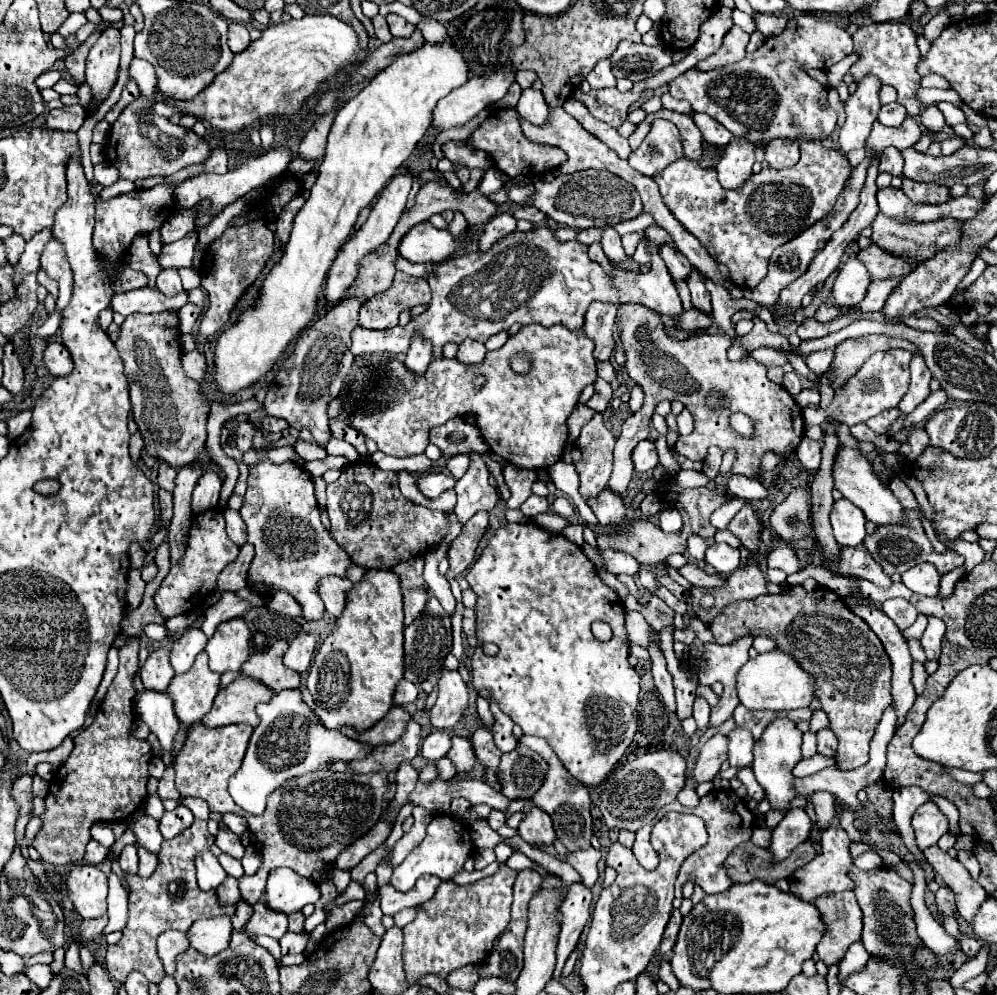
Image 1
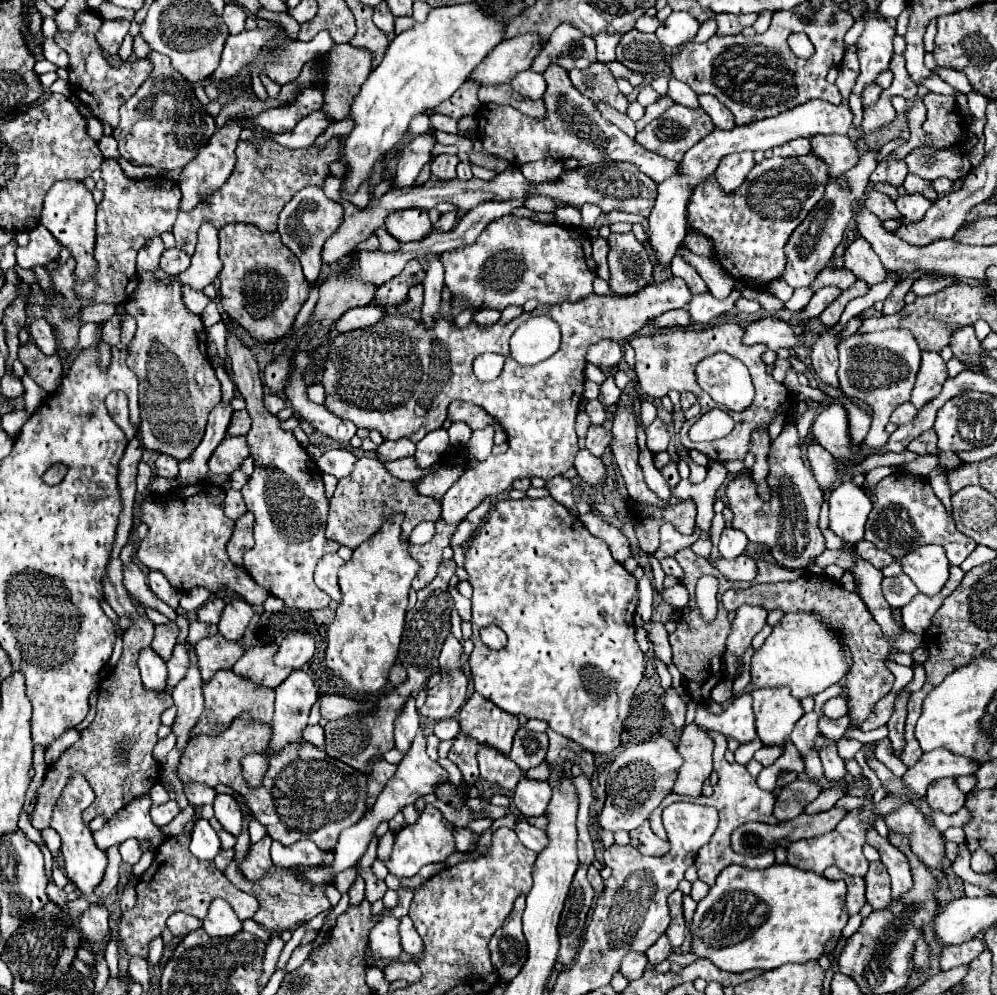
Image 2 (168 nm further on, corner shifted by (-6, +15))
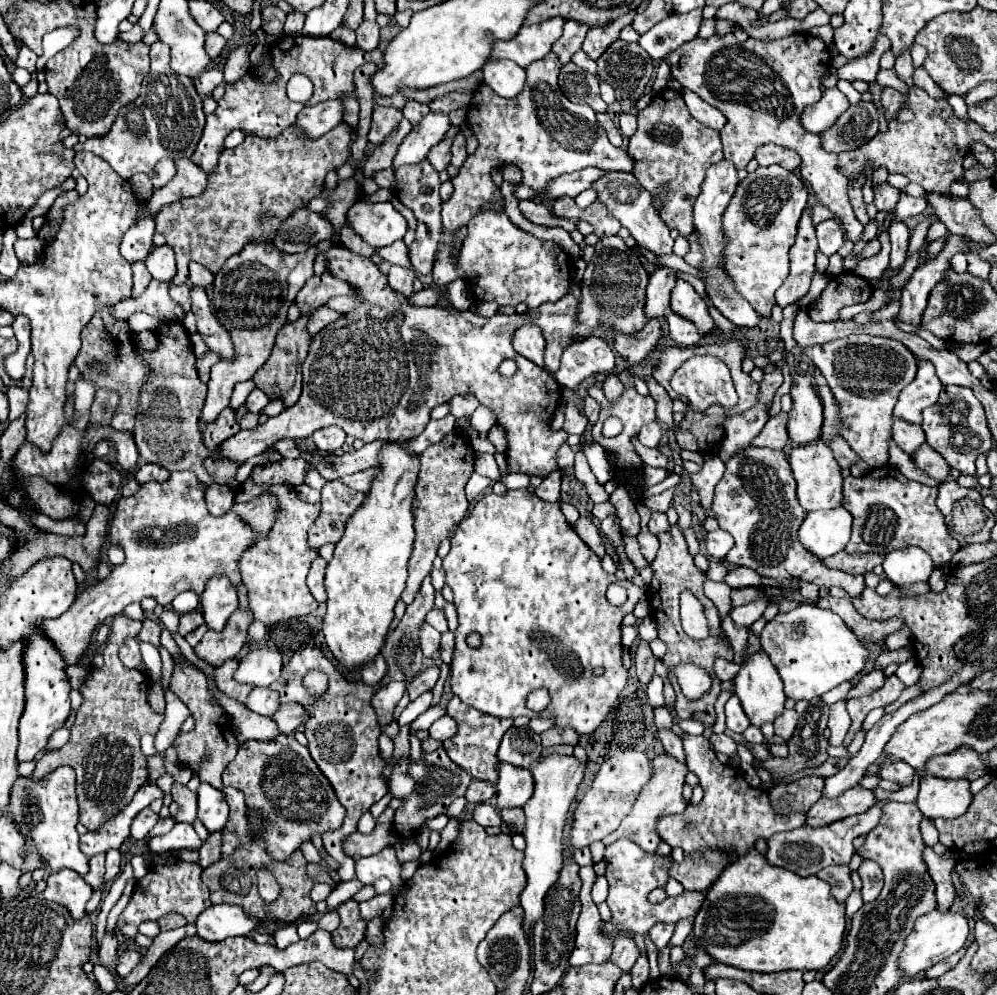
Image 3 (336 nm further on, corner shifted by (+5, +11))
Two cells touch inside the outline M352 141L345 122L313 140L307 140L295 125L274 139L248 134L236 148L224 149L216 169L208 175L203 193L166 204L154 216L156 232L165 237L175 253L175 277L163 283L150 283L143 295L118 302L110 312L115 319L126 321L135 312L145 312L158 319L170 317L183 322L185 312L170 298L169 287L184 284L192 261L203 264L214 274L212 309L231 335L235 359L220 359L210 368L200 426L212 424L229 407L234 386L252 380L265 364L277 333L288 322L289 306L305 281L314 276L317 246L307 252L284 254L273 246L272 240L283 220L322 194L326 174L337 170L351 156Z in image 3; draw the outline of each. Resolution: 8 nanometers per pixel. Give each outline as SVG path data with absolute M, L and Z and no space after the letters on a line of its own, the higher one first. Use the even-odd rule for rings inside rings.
M345 122L313 140L307 140L301 129L291 125L274 139L248 134L236 148L224 149L216 169L208 175L203 193L166 204L154 216L156 232L165 237L175 253L175 277L163 283L152 282L143 295L118 302L110 309L112 316L127 321L135 312L145 312L158 319L170 317L183 322L185 312L170 298L168 290L171 285L184 284L188 264L192 261L201 263L217 274L225 260L246 244L272 243L283 220L322 194L326 174L348 161L352 141L353 136Z
M251 242L227 258L221 270L214 274L212 309L219 323L231 335L235 359L220 359L210 368L200 426L212 424L219 413L229 407L234 386L238 382L252 380L257 370L265 364L273 351L277 333L288 322L289 306L295 301L305 281L314 276L313 262L316 256L317 246L307 252L284 254L272 243Z

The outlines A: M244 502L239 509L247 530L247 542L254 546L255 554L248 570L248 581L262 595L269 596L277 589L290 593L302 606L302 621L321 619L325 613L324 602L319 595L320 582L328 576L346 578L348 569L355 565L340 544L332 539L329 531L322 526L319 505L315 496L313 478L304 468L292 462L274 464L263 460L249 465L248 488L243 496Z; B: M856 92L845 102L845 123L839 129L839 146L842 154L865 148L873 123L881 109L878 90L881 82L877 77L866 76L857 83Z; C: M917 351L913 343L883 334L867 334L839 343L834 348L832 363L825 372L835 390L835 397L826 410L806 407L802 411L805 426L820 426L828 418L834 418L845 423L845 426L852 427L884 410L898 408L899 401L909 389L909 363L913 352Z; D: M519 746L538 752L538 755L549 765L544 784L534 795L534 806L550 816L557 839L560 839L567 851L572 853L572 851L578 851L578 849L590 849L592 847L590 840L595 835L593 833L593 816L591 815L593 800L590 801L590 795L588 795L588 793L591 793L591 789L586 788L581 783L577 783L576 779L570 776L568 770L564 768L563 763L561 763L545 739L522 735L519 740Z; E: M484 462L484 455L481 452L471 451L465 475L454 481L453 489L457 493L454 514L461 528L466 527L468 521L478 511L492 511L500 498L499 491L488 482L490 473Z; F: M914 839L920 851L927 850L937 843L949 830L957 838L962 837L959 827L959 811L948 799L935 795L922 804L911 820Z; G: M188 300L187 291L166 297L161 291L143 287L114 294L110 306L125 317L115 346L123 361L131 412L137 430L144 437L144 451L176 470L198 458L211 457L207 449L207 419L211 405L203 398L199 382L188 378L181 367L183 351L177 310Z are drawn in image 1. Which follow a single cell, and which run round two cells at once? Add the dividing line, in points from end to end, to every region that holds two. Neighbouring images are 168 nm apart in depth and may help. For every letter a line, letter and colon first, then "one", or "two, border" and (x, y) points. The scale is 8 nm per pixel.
A: one
B: one
C: two, border (912, 352), (900, 347), (874, 352), (857, 371), (835, 390)
D: one
E: one
F: two, border (929, 802), (933, 802), (942, 812), (947, 819), (949, 829)
G: two, border (176, 311), (131, 312), (125, 317)

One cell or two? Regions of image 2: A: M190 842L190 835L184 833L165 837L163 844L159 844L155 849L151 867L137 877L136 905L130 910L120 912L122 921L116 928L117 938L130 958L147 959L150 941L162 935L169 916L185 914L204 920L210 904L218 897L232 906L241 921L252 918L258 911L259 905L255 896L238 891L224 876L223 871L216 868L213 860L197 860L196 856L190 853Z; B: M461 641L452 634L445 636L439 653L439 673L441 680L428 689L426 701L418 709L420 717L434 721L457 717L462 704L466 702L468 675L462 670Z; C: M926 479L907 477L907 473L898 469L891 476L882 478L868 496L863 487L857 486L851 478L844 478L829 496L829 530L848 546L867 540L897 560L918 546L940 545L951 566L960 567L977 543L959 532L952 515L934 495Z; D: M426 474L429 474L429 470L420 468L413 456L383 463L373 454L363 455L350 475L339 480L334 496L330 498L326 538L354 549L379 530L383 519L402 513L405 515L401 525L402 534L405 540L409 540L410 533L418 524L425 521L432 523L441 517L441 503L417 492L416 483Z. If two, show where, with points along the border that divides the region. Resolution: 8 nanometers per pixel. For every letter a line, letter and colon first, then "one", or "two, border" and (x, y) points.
A: one
B: one
C: two, border (869, 496), (872, 507), (864, 525), (863, 539)
D: two, border (385, 463), (385, 468), (395, 478), (415, 484)

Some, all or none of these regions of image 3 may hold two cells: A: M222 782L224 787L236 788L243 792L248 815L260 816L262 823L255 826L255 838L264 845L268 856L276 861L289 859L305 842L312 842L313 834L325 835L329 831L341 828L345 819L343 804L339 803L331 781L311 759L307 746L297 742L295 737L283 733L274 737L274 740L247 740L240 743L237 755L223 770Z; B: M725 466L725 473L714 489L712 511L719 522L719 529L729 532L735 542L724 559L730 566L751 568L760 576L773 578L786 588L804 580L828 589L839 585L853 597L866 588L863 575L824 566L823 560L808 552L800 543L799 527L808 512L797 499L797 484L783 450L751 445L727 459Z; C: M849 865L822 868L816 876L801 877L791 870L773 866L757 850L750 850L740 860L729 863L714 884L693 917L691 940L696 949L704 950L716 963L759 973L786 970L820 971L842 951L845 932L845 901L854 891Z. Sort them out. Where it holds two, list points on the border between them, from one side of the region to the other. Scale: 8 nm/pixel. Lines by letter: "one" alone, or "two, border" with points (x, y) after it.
A: one
B: one
C: two, border (816, 876), (822, 878), (830, 886), (832, 897), (843, 905)

